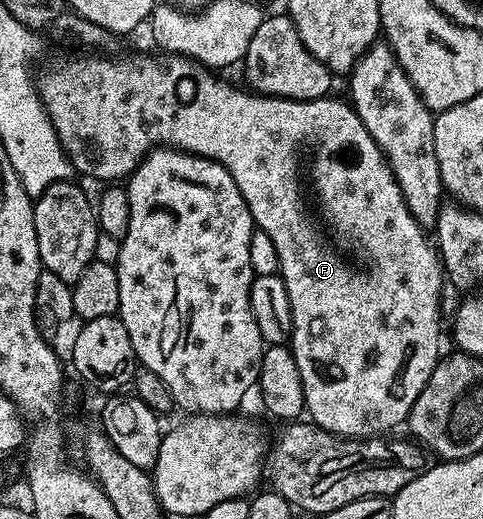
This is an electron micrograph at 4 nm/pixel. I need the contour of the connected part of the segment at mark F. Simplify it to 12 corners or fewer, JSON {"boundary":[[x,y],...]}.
{"boundary":[[185,55],[38,77],[76,173],[216,160],[277,246],[310,423],[438,366],[443,262],[346,99]]}

